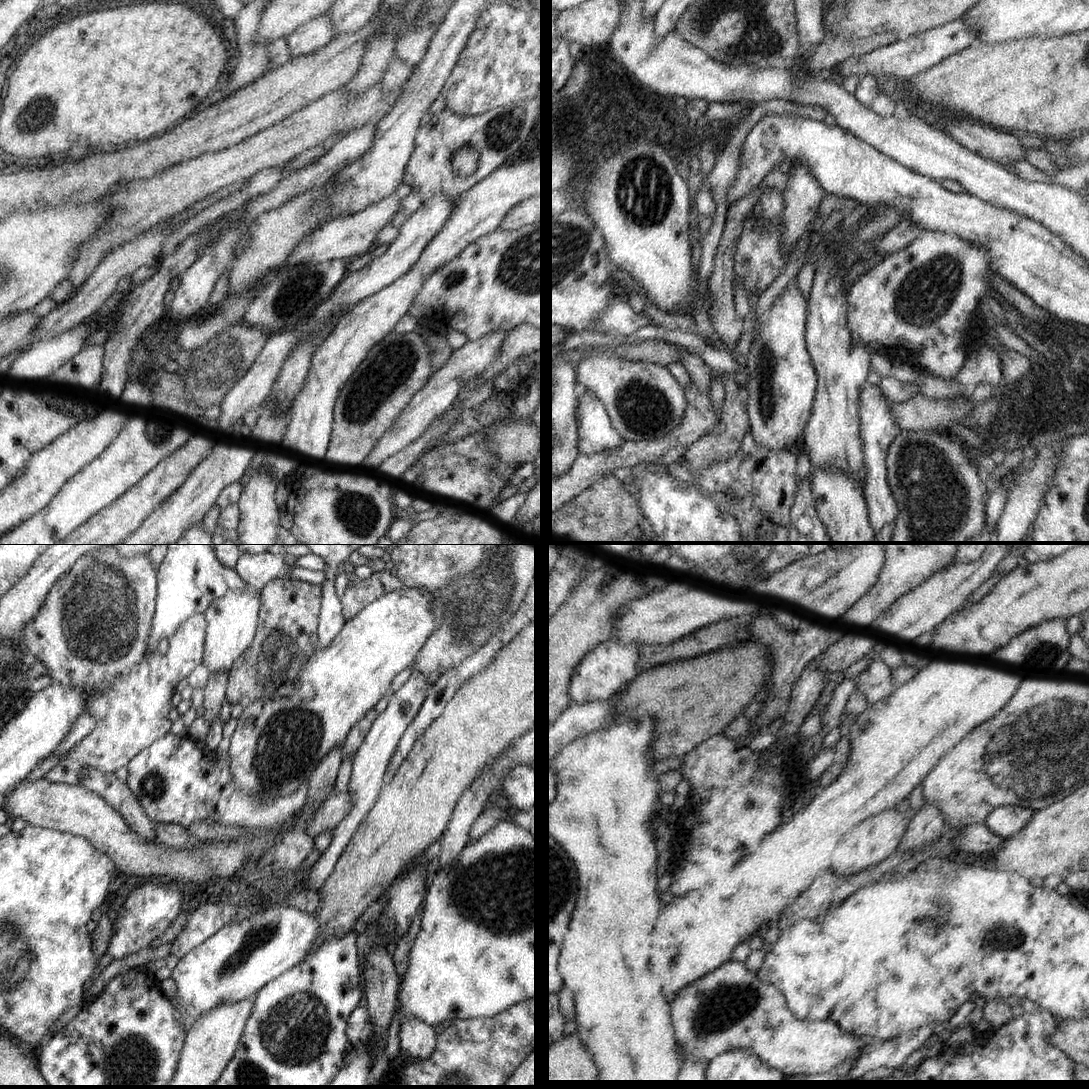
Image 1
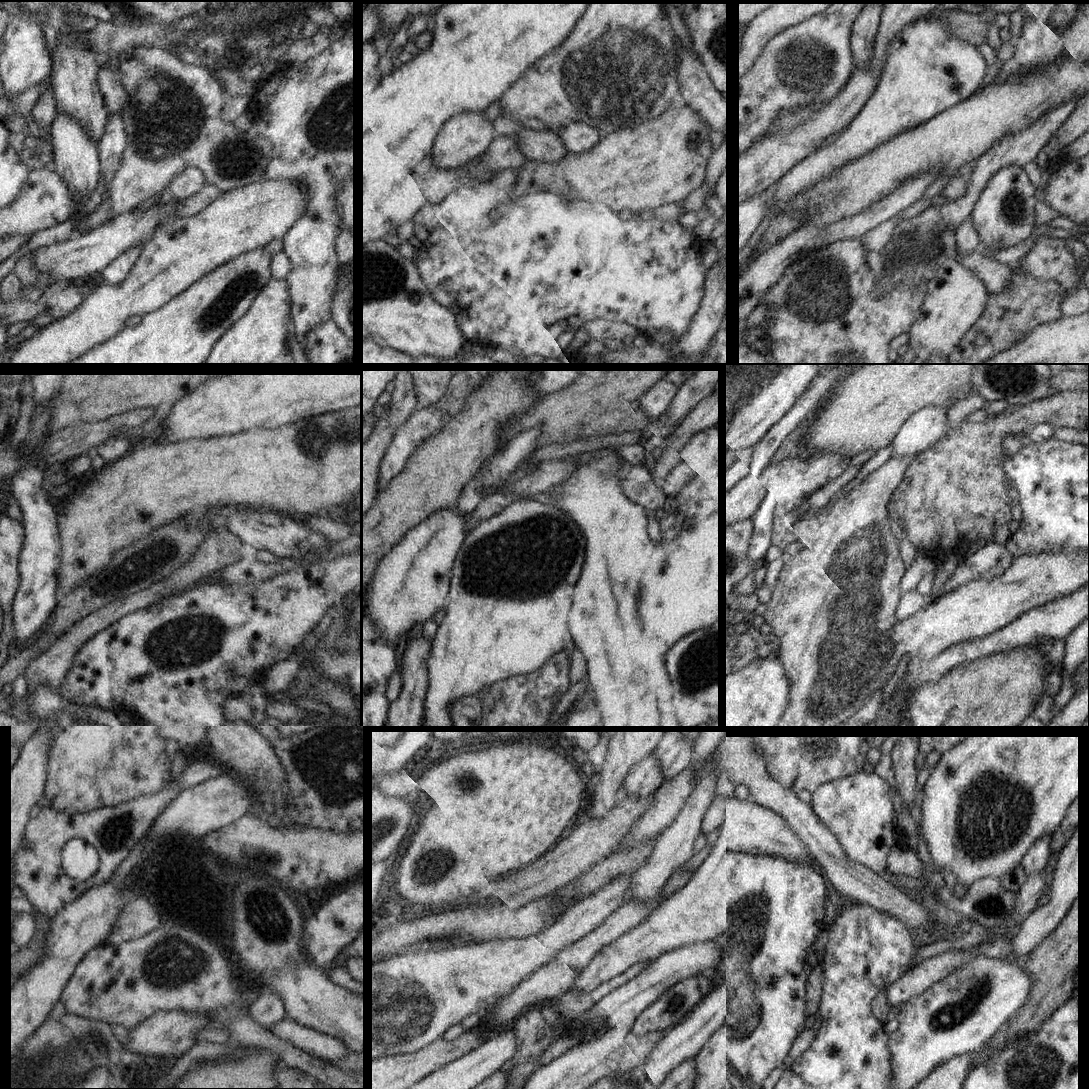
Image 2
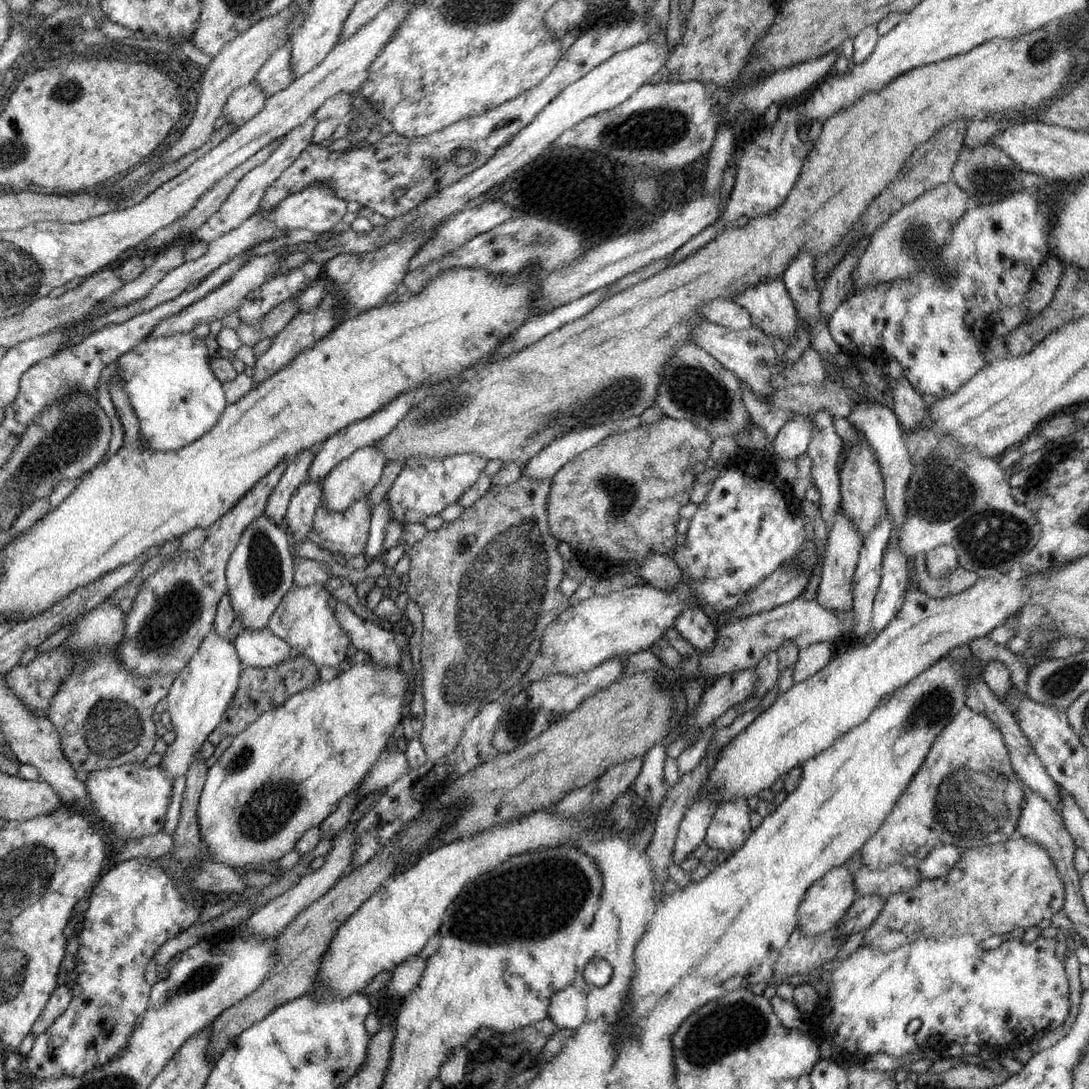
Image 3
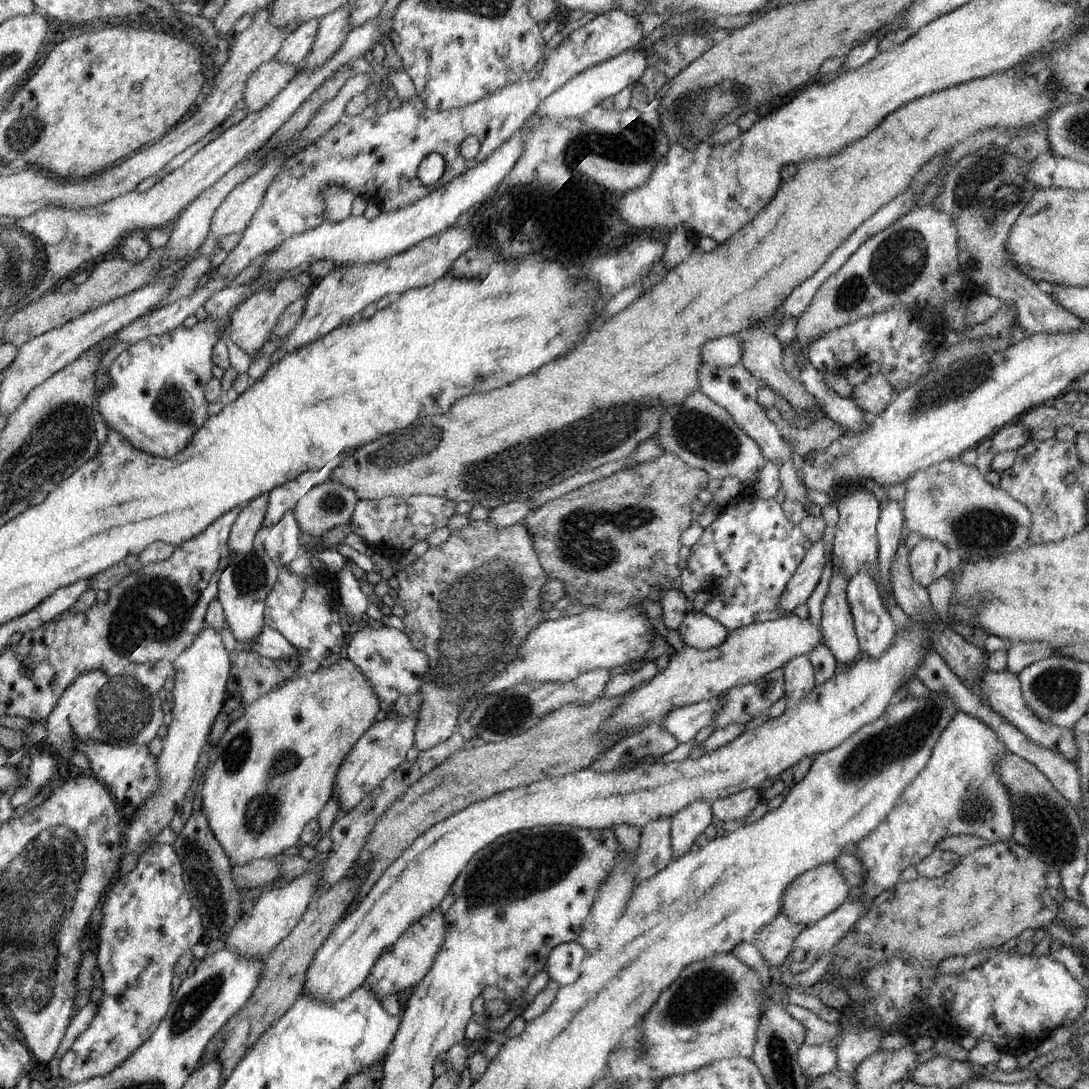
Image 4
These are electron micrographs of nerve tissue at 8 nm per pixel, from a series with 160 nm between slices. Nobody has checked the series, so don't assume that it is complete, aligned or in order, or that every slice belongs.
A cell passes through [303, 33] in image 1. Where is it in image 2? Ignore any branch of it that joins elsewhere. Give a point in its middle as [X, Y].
[645, 779]

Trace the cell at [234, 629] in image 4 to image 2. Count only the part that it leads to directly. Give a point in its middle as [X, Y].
[1004, 214]

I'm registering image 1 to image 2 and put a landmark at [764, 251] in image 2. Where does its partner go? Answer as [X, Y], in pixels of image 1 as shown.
[50, 579]

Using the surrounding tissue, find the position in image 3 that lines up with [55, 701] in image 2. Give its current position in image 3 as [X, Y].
[830, 340]

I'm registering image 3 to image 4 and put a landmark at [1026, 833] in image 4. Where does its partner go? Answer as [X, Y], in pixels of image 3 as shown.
[1012, 835]

